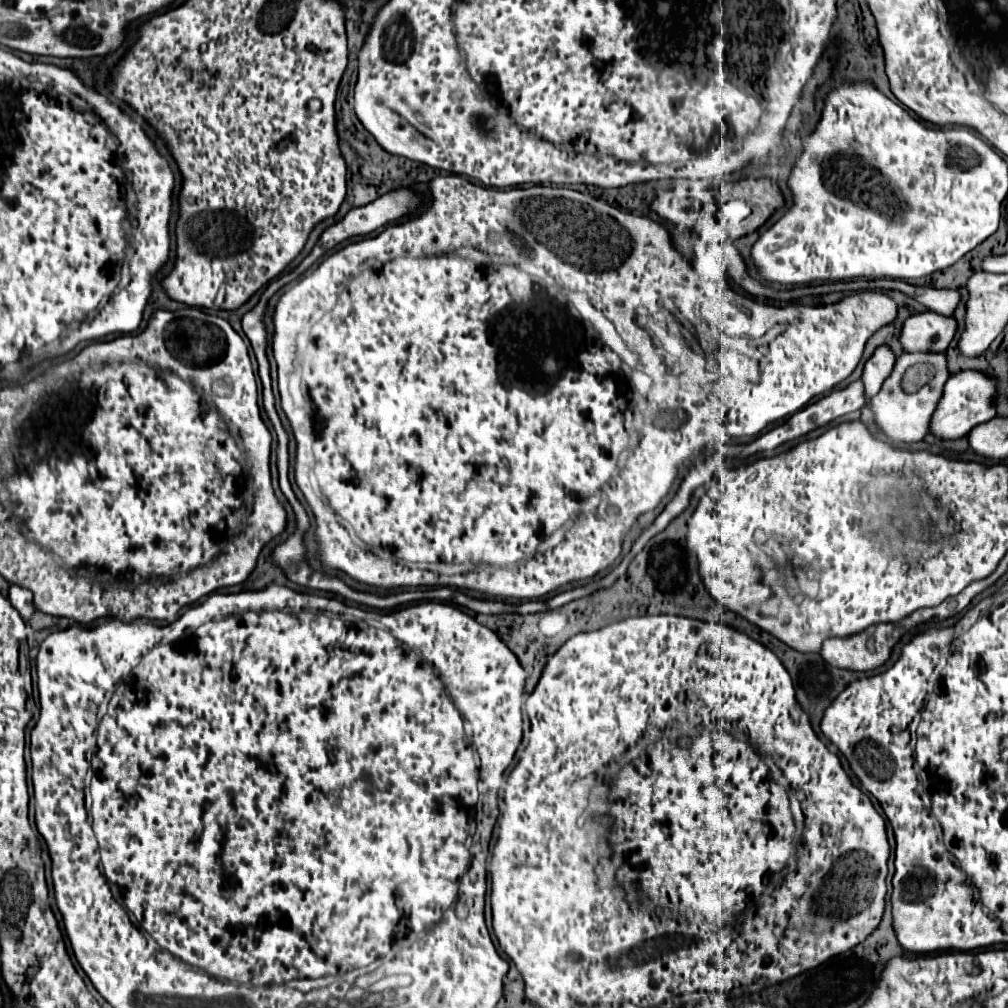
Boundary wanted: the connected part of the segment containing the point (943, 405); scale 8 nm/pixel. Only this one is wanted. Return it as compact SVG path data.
M958 371L952 375L944 387L944 397L932 417L930 431L940 439L958 439L970 433L972 427L990 421L996 417L996 397L998 397L998 379L988 377L982 371Z

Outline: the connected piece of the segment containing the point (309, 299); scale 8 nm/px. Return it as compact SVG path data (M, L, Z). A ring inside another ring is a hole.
M438 175L432 183L432 203L426 207L426 211L420 217L408 219L406 223L400 225L390 225L386 227L378 237L374 239L364 239L360 243L350 243L348 247L336 251L328 259L320 263L316 271L307 273L299 279L290 283L286 288L286 293L280 297L276 311L274 311L274 355L278 363L278 387L280 387L280 399L282 399L282 409L286 417L290 419L292 433L298 441L296 449L296 479L298 487L304 491L307 503L310 503L314 515L316 515L316 525L318 525L318 545L320 545L320 561L336 571L348 573L352 579L360 583L368 583L374 587L384 587L384 589L398 589L398 587L420 587L436 586L442 587L452 585L461 590L480 591L490 597L504 597L504 599L538 599L542 595L548 595L556 591L558 587L572 583L572 581L584 581L594 577L598 571L610 567L616 557L620 555L622 549L622 537L624 533L632 527L632 523L638 519L638 515L654 509L660 499L670 491L674 475L678 475L678 467L690 459L696 451L706 447L708 443L714 443L716 439L728 441L728 437L750 437L760 433L766 425L784 419L788 415L794 415L802 407L808 405L808 401L820 393L830 391L836 387L840 381L844 381L858 365L862 359L862 351L866 341L884 325L890 325L896 319L898 305L894 299L890 299L886 293L880 291L860 291L854 295L844 297L838 303L832 305L822 305L822 307L808 307L808 305L786 305L786 307L772 307L766 303L758 303L750 297L744 297L742 293L736 293L728 281L708 281L700 279L700 275L694 271L694 267L688 263L688 259L674 249L672 237L668 229L648 217L638 217L628 211L620 211L604 201L594 199L592 195L578 193L574 189L566 187L544 187L544 185L532 185L528 189L516 187L516 189L488 189L482 187L479 182L474 182L462 175ZM406 249L434 249L434 255L424 257L410 257ZM500 319L510 319L510 331L498 331L496 327L502 327Z

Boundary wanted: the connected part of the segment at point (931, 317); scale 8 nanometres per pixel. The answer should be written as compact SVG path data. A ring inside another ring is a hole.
M932 311L916 313L902 327L902 347L908 353L942 353L954 339L958 323L954 317L936 315Z

